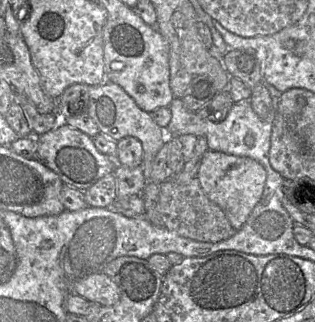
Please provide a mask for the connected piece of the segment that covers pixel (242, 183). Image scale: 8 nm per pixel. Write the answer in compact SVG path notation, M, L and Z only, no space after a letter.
M208 150L202 156L197 176L204 193L224 211L231 226L237 231L243 227L253 208L260 201L267 172L252 158Z

